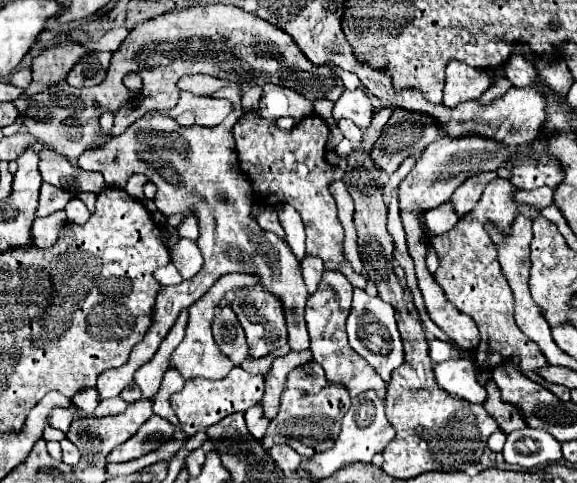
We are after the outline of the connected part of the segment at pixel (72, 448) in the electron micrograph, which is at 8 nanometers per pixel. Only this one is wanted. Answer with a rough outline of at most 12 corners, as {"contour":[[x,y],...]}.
{"contour":[[61,440],[63,462],[75,466],[79,450],[71,440]]}

